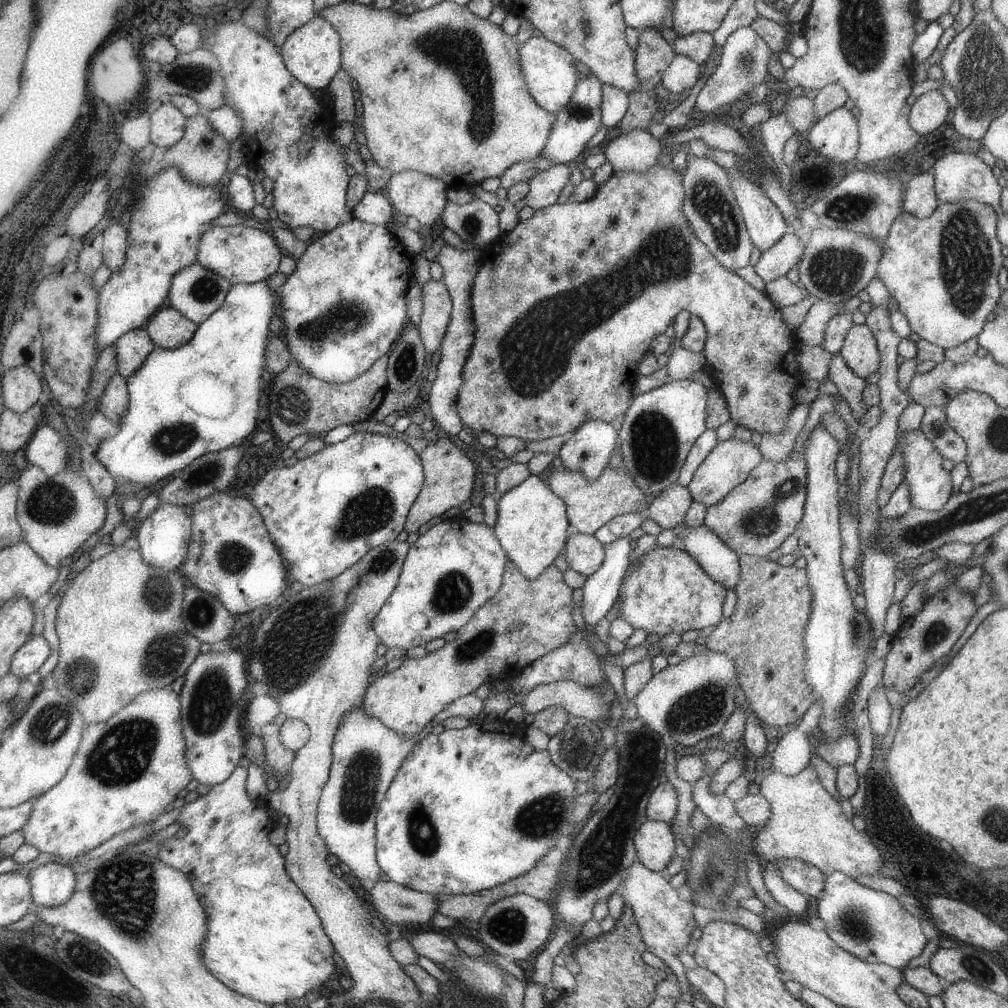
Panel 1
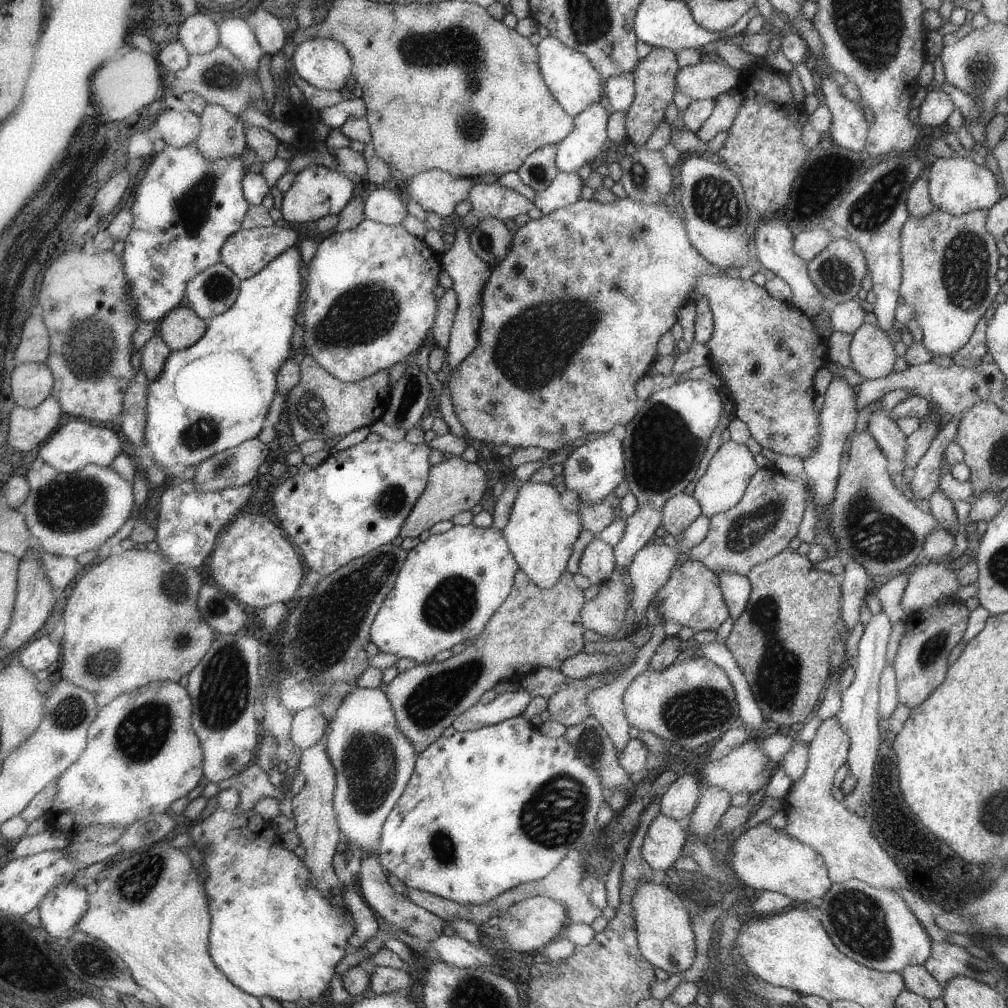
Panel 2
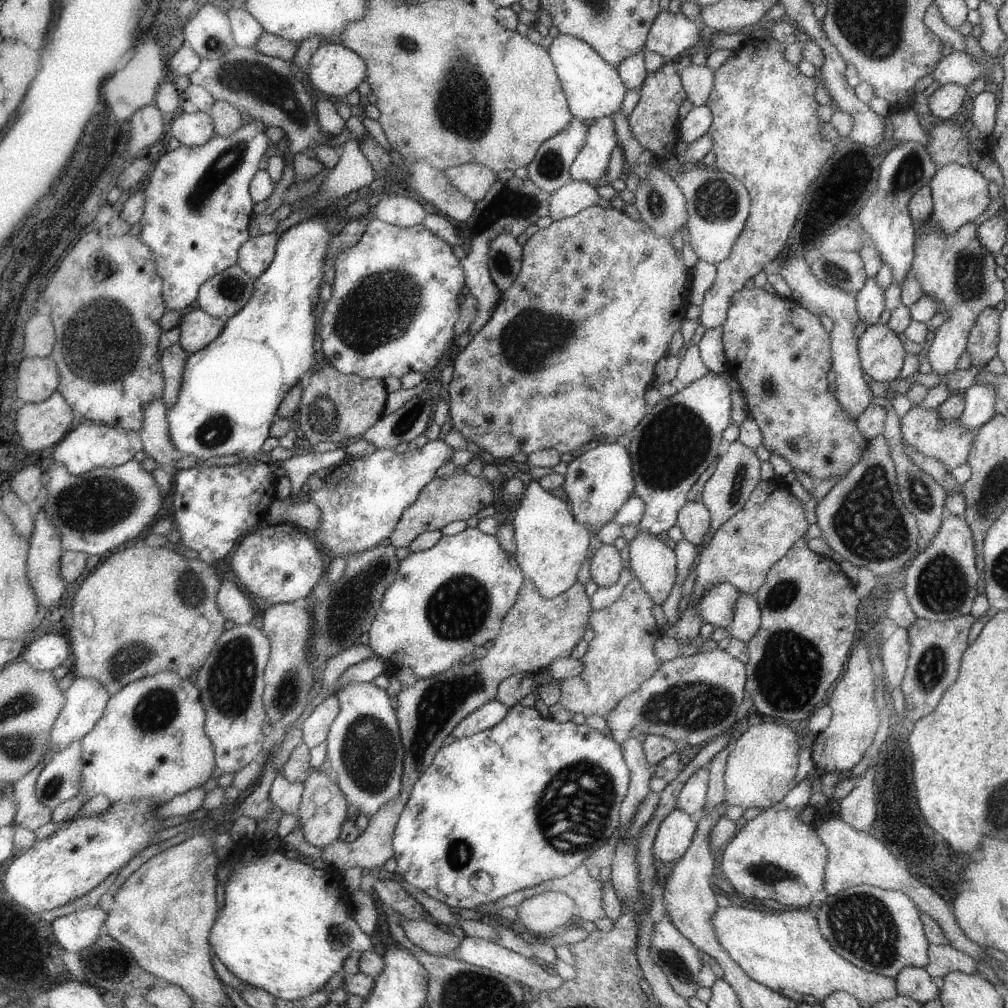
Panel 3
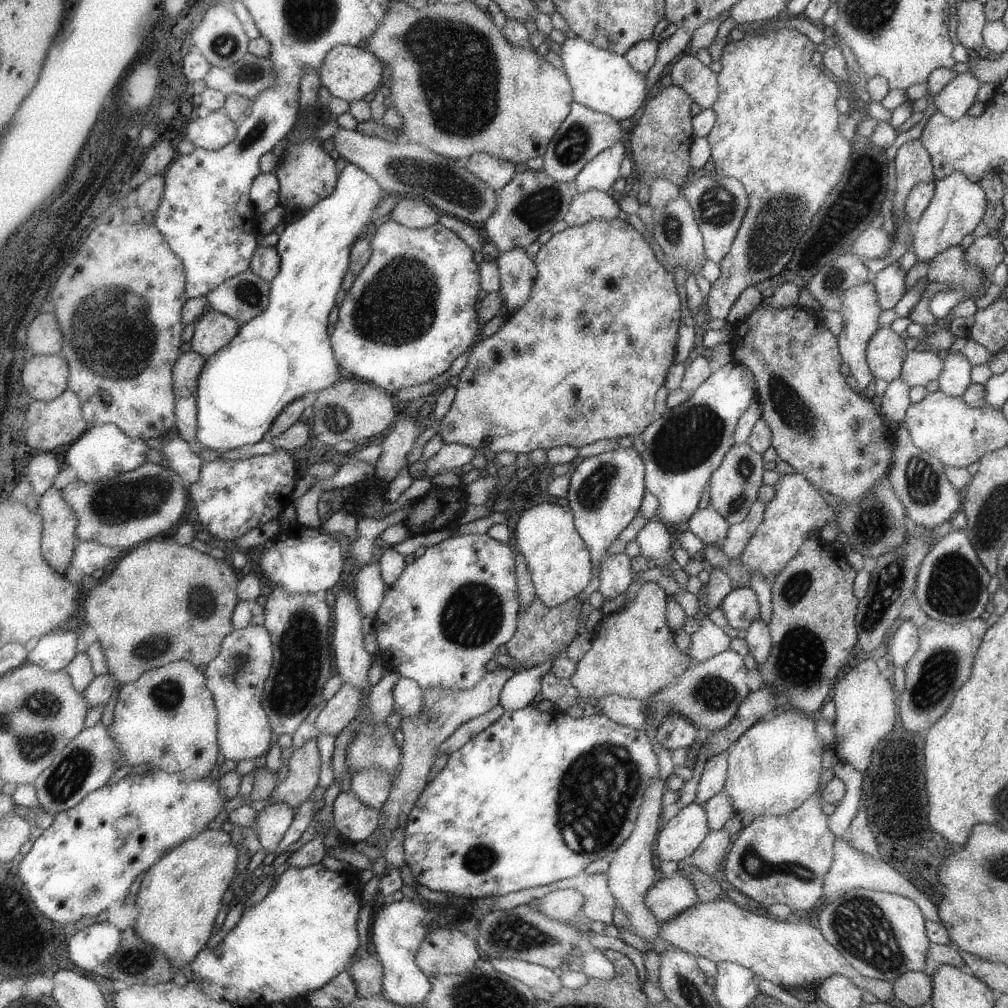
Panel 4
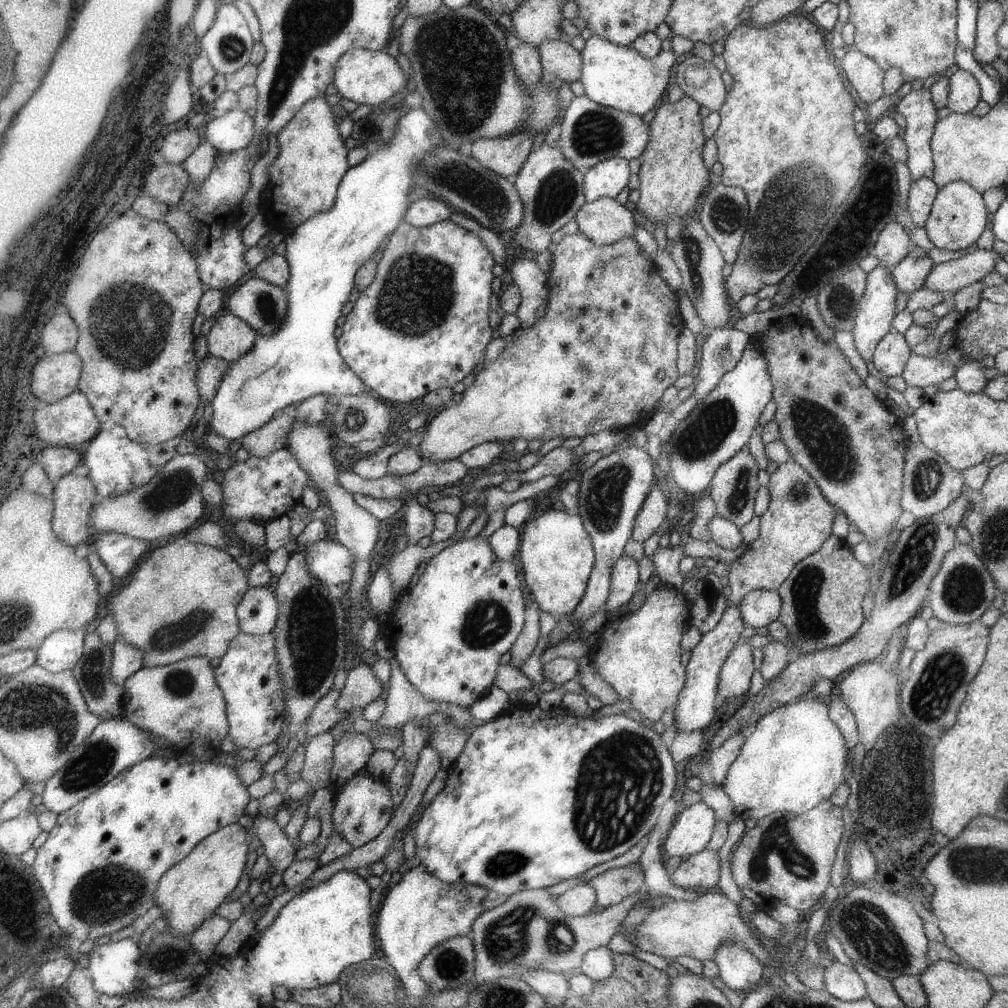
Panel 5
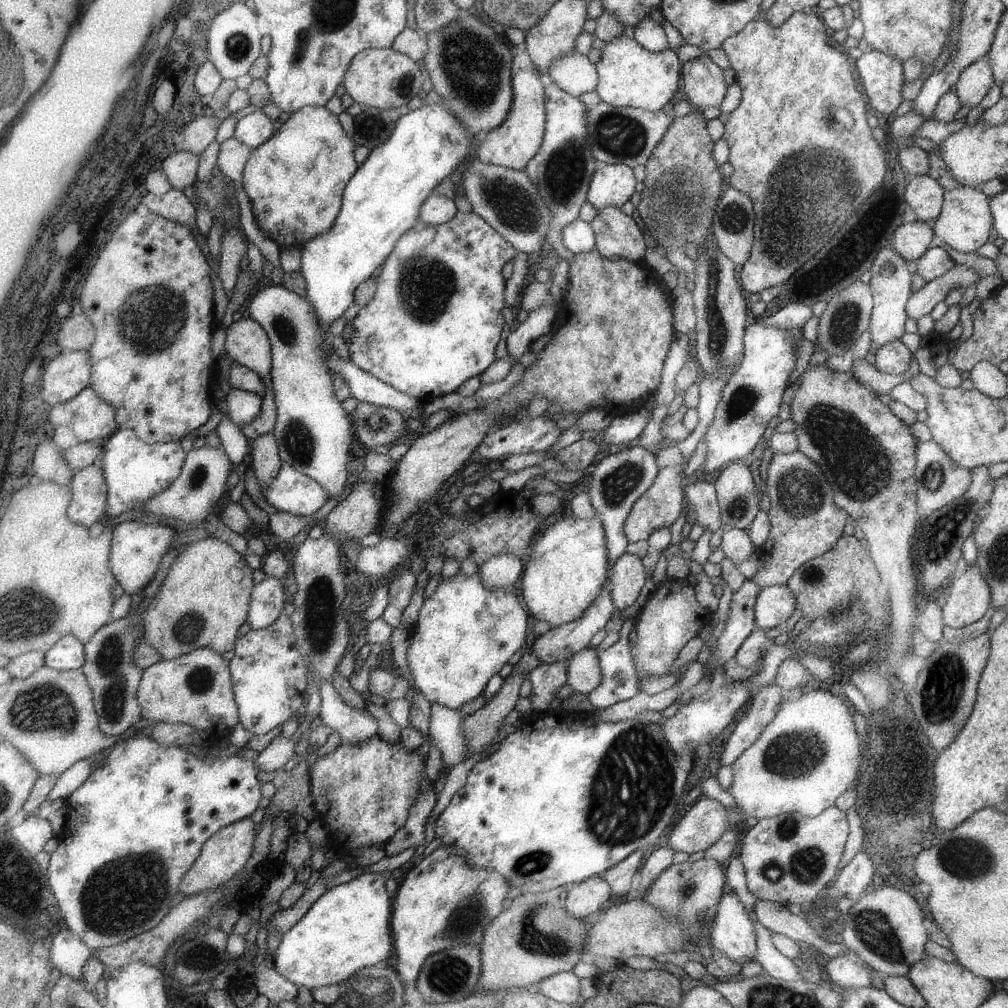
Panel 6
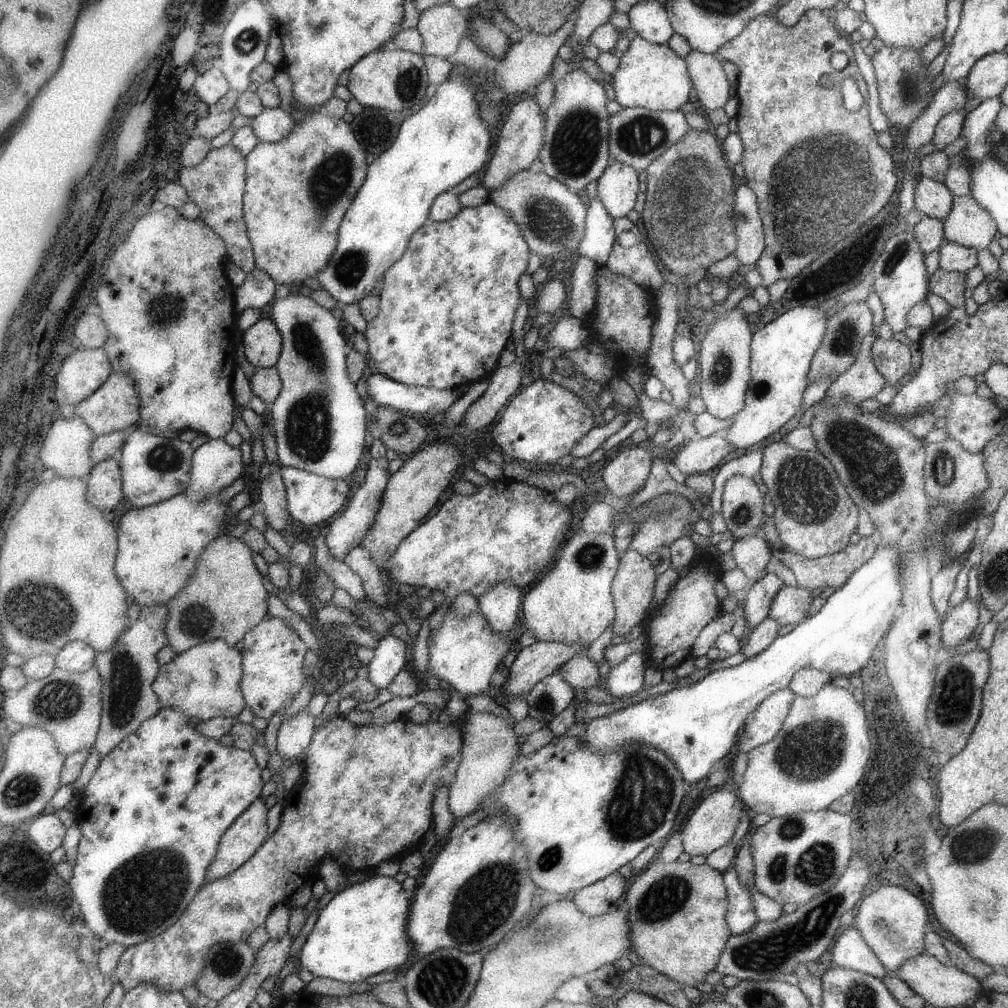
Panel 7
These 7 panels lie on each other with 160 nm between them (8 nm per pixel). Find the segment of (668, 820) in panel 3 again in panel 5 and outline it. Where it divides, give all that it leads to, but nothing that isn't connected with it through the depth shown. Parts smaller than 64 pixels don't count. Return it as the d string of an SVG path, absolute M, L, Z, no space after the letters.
M700 801L675 816L671 829L660 848L667 857L694 855L702 851L710 843L714 832L715 816L709 806Z

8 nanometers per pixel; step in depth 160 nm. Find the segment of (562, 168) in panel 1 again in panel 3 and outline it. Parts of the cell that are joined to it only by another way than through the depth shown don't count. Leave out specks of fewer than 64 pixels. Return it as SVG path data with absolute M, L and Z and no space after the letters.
M567 180L563 186L559 186L557 190L549 193L548 216L552 220L574 216L579 210L598 204L599 198L595 186L587 182Z

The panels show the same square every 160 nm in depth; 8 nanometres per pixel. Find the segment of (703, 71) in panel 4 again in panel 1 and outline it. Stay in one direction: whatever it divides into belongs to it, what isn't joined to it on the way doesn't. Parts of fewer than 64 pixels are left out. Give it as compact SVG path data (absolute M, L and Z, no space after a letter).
M675 55L670 66L663 72L660 84L672 95L689 89L701 77L702 66L687 55Z

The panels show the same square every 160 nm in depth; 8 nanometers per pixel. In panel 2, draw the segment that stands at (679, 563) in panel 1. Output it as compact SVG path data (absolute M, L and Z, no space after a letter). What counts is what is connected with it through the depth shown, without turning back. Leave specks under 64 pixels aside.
M687 560L680 566L672 568L669 579L656 592L652 601L657 601L657 610L661 620L671 620L678 622L682 626L688 626L695 631L711 630L715 631L717 626L723 624L727 618L727 608L725 608L725 597L720 588L720 578L700 562Z

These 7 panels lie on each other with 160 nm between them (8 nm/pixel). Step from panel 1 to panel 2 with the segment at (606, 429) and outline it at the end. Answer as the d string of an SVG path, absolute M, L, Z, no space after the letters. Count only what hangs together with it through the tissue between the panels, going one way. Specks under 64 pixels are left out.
M609 432L570 450L562 462L560 479L564 482L567 490L575 492L583 503L597 504L611 495L615 486L624 479L624 464L625 453L622 449L622 442Z

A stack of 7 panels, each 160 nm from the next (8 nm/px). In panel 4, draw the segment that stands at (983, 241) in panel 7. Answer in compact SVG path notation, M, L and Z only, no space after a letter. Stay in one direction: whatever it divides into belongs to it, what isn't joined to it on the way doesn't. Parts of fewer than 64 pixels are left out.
M951 172L940 180L935 180L933 198L923 212L921 219L912 224L912 246L910 250L917 256L916 262L929 262L937 252L960 244L965 235L970 234L986 208L985 192L977 182L967 180L961 172Z

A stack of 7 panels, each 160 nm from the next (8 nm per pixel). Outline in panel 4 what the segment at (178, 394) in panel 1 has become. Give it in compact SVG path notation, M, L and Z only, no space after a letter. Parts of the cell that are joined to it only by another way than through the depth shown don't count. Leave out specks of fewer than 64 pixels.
M349 163L345 165L345 168L341 172L341 176L338 178L338 187L331 196L319 201L311 210L307 210L306 213L299 218L299 220L286 224L284 231L280 234L280 241L277 244L278 251L282 256L282 270L279 272L277 278L272 284L272 294L270 295L270 304L266 312L263 315L251 320L251 323L242 326L242 330L239 335L226 347L223 348L217 355L208 358L208 362L205 364L203 373L198 381L198 436L196 441L206 447L206 449L212 449L221 453L222 451L230 451L242 446L249 446L255 444L264 439L266 433L270 431L278 420L278 417L283 413L283 410L290 406L293 402L299 398L306 396L309 393L321 393L323 390L335 387L341 380L341 372L338 364L338 360L335 357L334 346L332 345L331 338L327 332L329 328L329 314L337 309L337 296L343 288L343 282L345 282L345 276L350 271L350 256L352 255L352 249L355 242L367 232L371 233L380 220L376 220L373 214L377 212L379 204L383 202L383 196L388 194L380 184L378 180L375 180L371 173L368 173L364 168L361 168L357 163Z

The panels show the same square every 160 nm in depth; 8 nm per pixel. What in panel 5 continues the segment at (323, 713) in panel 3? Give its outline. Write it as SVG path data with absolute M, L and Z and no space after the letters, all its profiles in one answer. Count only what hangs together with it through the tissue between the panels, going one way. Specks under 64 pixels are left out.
M362 662L350 670L337 706L339 710L352 712L356 708L364 708L379 697L385 697L386 691L387 687L379 682L373 668Z

